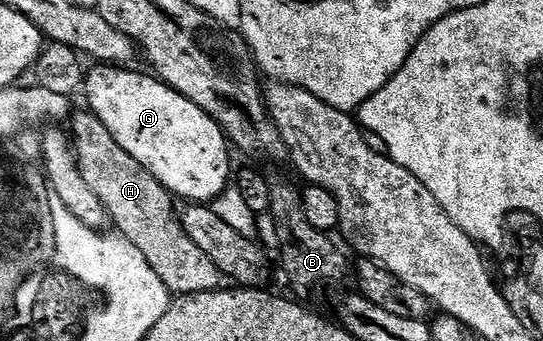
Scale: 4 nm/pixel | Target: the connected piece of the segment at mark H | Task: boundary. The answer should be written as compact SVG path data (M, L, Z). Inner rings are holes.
M90 113L78 115L76 114L70 120L69 131L73 136L75 153L79 156L79 168L89 189L93 189L93 193L97 193L97 197L105 205L107 216L113 227L115 223L114 230L139 250L141 257L145 257L145 261L151 266L153 273L157 273L157 277L161 277L161 281L172 296L220 290L220 271L210 260L209 255L189 237L182 227L180 212L177 210L177 206L175 207L176 200L171 192L161 186L157 177L153 177L153 173L149 173L149 169L145 169L145 165L141 165L141 161L137 161L137 157L129 157L129 153L125 153L125 149L121 149L121 145L117 145L117 137L113 137L113 133L109 133L109 129L105 129L105 125L96 115Z

